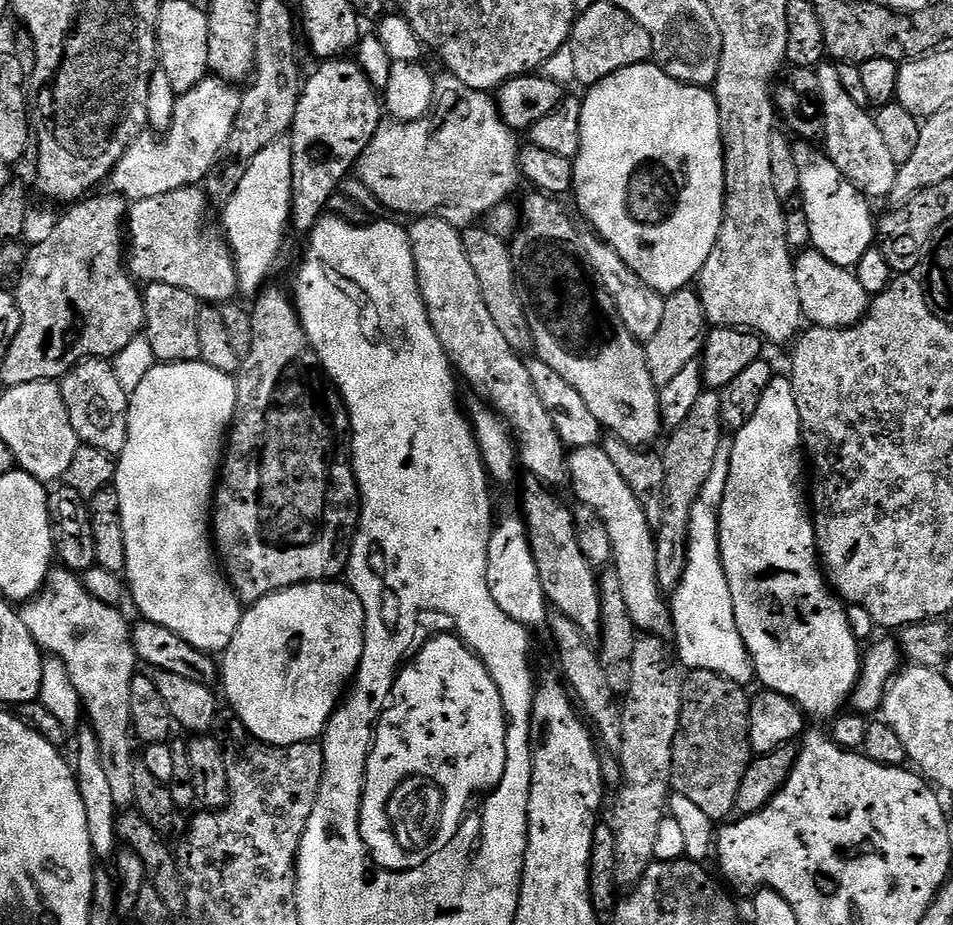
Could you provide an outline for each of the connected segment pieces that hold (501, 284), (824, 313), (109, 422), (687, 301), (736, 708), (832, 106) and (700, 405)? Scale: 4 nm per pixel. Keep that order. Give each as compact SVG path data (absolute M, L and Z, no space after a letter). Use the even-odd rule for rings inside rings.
M469 226L463 229L462 235L466 246L466 258L470 258L470 266L474 266L474 274L478 274L478 282L482 290L482 298L486 302L486 310L498 325L498 331L515 352L531 353L532 331L524 303L520 300L520 286L516 279L516 267L512 261L512 250L507 239L503 240L496 232L481 226Z
M804 250L795 257L794 286L798 286L798 302L803 319L817 328L849 328L859 324L868 313L870 298L858 283L855 271L834 266L834 262L830 262L830 258L821 252Z
M104 358L83 360L59 381L70 422L81 445L118 454L128 441L128 402L130 394L122 390L111 363Z
M686 287L667 297L662 326L658 326L654 338L644 344L646 366L650 366L650 378L654 378L657 388L665 388L687 363L700 359L709 331L699 291Z
M697 668L683 677L682 714L672 751L670 788L703 810L706 818L724 822L736 812L738 786L746 778L754 753L750 742L750 706L745 685L722 674Z
M825 62L816 69L818 74L818 101L824 107L823 151L828 153L830 162L842 170L844 177L859 192L869 198L875 196L891 197L894 182L898 178L898 166L890 154L882 133L878 131L875 115L868 108L858 106L850 94L846 94L846 86L840 81L840 70L835 63Z
M706 390L698 398L698 402L690 409L690 415L678 430L667 437L668 445L662 448L664 465L666 466L666 490L664 491L664 509L662 510L662 526L655 529L656 565L660 579L660 591L671 594L680 585L682 574L688 565L688 527L690 514L694 506L701 503L702 486L706 486L706 478L710 478L710 470L714 466L714 458L718 458L722 443L722 402L720 392Z

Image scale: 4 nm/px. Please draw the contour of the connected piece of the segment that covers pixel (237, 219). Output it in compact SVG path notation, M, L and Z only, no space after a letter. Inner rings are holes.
M281 138L266 146L246 170L234 198L223 205L224 228L228 247L236 260L236 273L240 292L255 297L269 283L268 275L276 268L280 247L284 244L284 227L287 229L292 214L292 145Z

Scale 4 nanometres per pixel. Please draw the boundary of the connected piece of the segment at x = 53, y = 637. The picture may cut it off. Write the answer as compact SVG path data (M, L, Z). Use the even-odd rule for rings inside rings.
M56 566L44 579L40 591L19 609L19 613L41 653L60 659L69 671L69 678L83 704L83 715L101 746L114 806L117 810L128 810L136 802L134 766L137 761L132 757L130 686L138 675L138 657L132 641L133 625L128 624L120 610L117 605L103 604L96 598L77 573Z

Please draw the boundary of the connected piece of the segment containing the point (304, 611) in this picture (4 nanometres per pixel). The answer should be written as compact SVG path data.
M344 582L296 584L292 588L283 588L281 592L271 592L270 595L262 597L241 615L238 630L234 634L230 646L222 653L222 685L224 684L224 692L228 695L229 706L236 711L233 712L235 719L244 723L244 729L247 730L249 736L255 736L262 743L272 744L275 748L291 744L306 744L323 737L329 720L336 713L346 689L353 683L356 671L360 669L363 653L364 607L358 594L354 594L352 587Z

